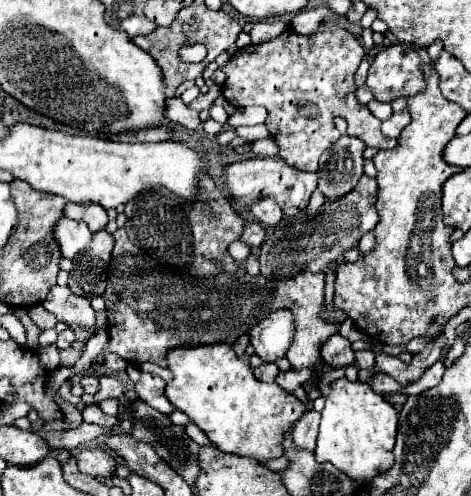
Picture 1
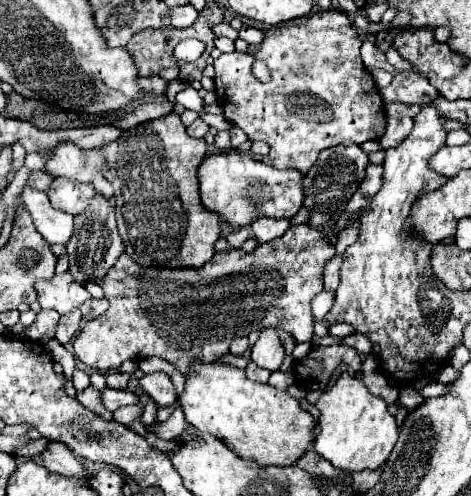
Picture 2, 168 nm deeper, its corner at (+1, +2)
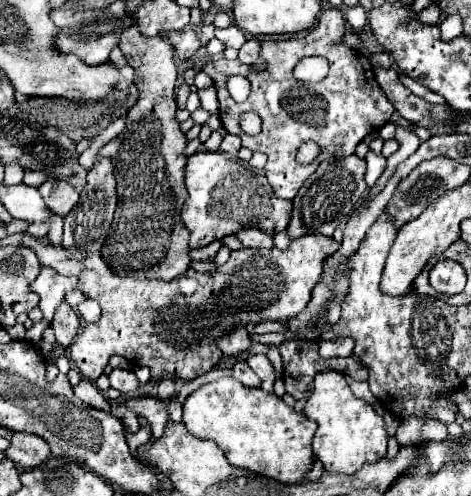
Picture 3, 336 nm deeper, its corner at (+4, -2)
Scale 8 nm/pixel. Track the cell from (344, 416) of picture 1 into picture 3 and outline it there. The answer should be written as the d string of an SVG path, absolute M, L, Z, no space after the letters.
M325 371L315 377L315 389L307 399L303 413L319 425L313 437L313 455L327 471L353 475L363 465L373 465L385 457L387 431L383 417L369 403L353 395L341 373Z

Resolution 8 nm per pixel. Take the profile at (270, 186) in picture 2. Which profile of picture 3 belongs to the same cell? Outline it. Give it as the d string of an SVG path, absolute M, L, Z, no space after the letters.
M219 151L191 155L185 169L185 185L189 199L185 201L183 223L191 231L191 247L205 247L245 227L263 227L263 231L279 233L289 225L293 203L277 197L263 173L251 171L237 159L225 159Z

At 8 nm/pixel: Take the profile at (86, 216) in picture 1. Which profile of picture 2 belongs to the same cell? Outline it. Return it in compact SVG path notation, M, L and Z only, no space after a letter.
M54 179L48 197L52 207L58 211L80 215L94 197L94 187L90 183L76 183L74 179Z

